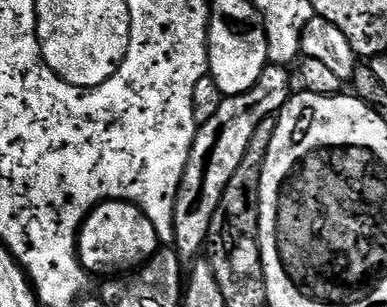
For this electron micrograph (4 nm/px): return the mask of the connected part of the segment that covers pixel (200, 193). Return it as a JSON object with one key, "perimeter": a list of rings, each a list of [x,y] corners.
{"perimeter":[[[270,62],[264,67],[254,86],[250,86],[250,90],[225,96],[214,118],[197,127],[194,146],[190,150],[182,182],[178,186],[178,198],[174,202],[174,226],[170,230],[173,240],[171,243],[181,261],[195,261],[205,251],[210,222],[214,222],[214,210],[218,210],[222,194],[226,186],[230,186],[230,178],[234,178],[234,170],[242,166],[242,158],[246,158],[246,150],[250,146],[250,138],[254,138],[254,130],[262,126],[262,122],[279,114],[292,95],[292,72],[283,64]]]}

